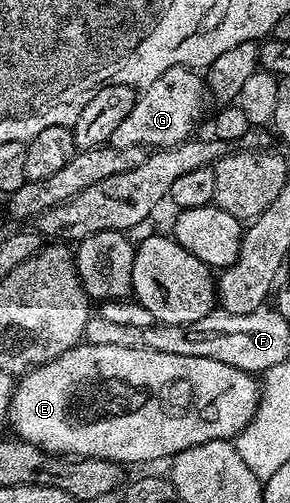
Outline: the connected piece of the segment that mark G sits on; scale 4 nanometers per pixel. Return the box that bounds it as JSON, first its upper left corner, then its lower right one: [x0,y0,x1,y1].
[109,64,205,150]

